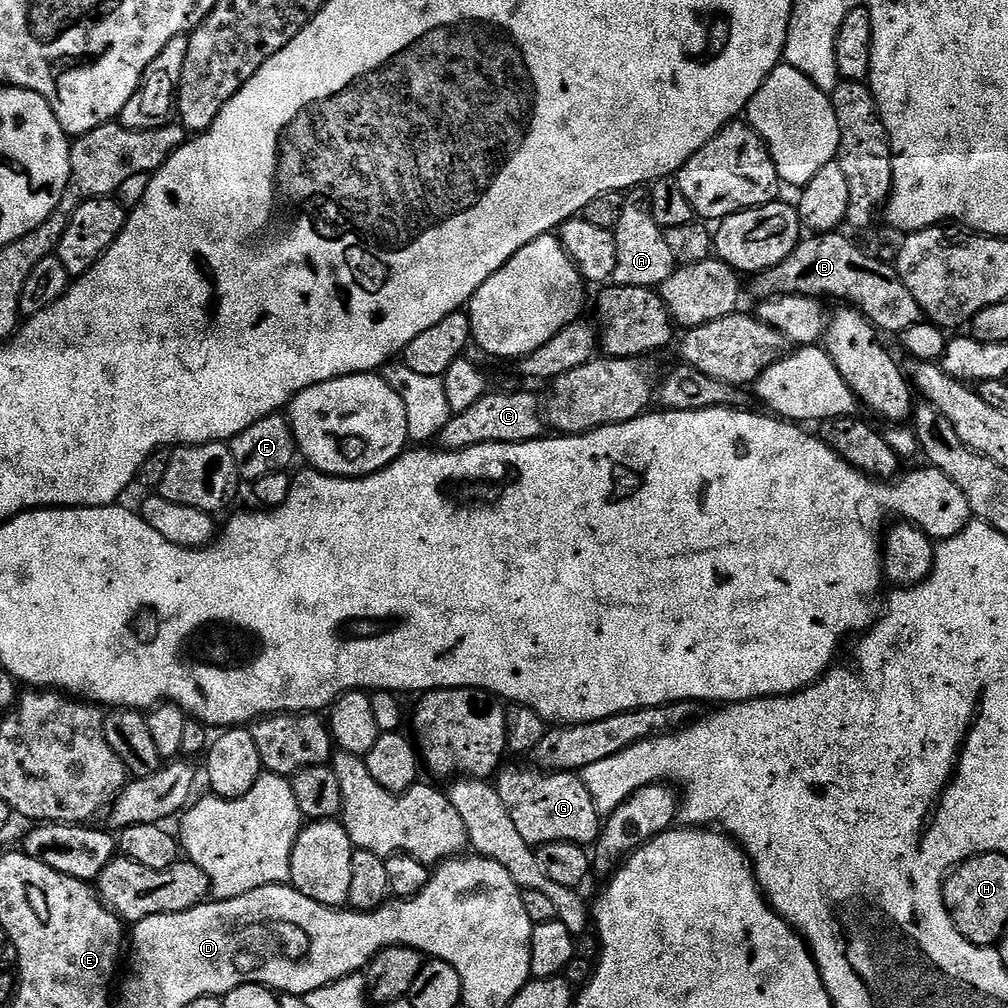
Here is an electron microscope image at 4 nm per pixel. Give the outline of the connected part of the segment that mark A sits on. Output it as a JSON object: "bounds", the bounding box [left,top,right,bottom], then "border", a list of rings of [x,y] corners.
{"bounds":[611,199,678,289],"border":[[[625,199],[622,218],[618,218],[618,226],[614,229],[618,246],[618,266],[614,266],[611,283],[622,286],[642,286],[659,289],[660,285],[670,278],[678,265],[674,254],[670,254],[670,245],[666,243],[664,229],[654,222],[651,199]]]}

